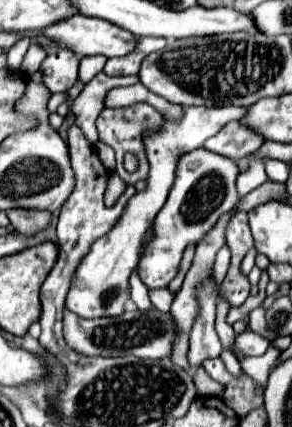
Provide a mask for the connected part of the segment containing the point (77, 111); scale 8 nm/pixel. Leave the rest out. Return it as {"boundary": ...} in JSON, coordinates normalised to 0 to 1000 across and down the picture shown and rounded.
{"boundary":[[[339,169],[305,197],[291,197],[277,220],[243,239],[250,281],[284,304],[284,314],[312,328],[312,337],[325,337],[339,328],[325,281],[353,253],[353,234],[360,234],[366,215],[380,206],[449,201],[469,192],[476,192],[476,178],[366,178],[360,169]]]}

